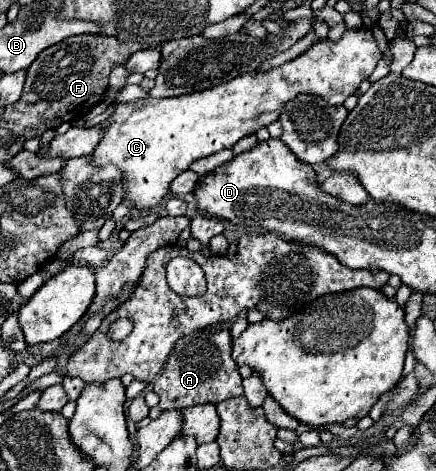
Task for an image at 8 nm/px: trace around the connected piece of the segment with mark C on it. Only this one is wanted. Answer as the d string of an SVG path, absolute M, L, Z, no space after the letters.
M369 29L345 31L341 41L319 41L297 59L265 73L245 73L219 87L181 97L149 97L117 103L109 117L111 123L103 129L101 141L91 153L91 165L119 167L123 181L127 181L123 201L131 203L135 209L153 209L161 203L165 193L169 193L175 175L187 171L195 159L233 147L241 137L279 119L283 103L301 91L327 97L331 105L343 105L343 101L359 89L361 81L373 73L379 59L381 51Z

